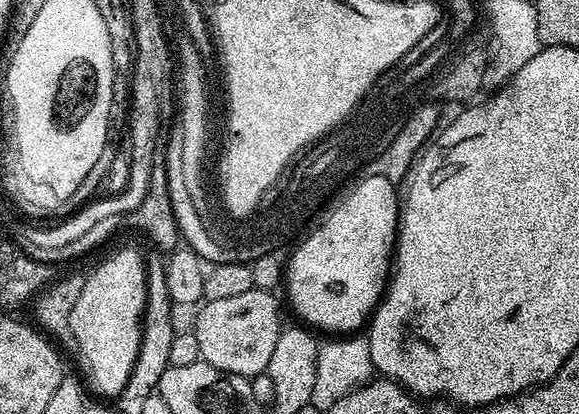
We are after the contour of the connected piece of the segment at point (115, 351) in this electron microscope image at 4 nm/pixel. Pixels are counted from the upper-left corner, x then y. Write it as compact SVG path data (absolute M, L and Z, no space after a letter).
M124 248L106 257L92 273L87 273L82 295L70 313L70 330L74 334L75 351L80 351L84 359L83 379L97 397L115 398L122 386L126 386L138 358L145 302L146 274L139 251Z

